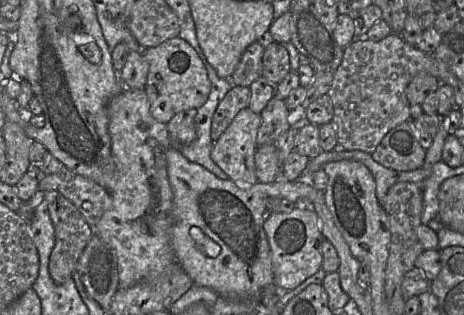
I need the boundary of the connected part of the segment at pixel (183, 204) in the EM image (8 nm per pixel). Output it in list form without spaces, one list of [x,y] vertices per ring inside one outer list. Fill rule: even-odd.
[[[171,146],[170,149],[166,153],[166,162],[167,162],[167,173],[169,183],[173,193],[173,206],[172,206],[172,220],[173,226],[171,231],[171,244],[174,252],[174,256],[176,261],[181,265],[182,269],[189,275],[190,279],[193,281],[194,285],[207,287],[215,291],[219,296],[225,299],[248,299],[250,297],[257,297],[259,296],[267,287],[270,285],[274,285],[274,270],[273,270],[273,262],[271,256],[271,250],[268,243],[268,239],[264,230],[264,222],[267,217],[267,214],[274,213],[268,212],[266,209],[266,202],[271,197],[282,198],[288,201],[293,202],[296,204],[297,208],[307,208],[313,210],[313,202],[318,194],[318,190],[313,185],[308,185],[302,181],[293,181],[290,182],[288,180],[279,180],[273,183],[262,184],[257,183],[250,187],[249,189],[242,189],[240,188],[235,182],[232,180],[221,180],[212,174],[210,171],[205,169],[199,164],[192,163],[188,159],[184,157],[181,151],[174,146]],[[192,227],[197,227],[202,232],[211,238],[214,242],[216,242],[220,246],[220,253],[218,256],[214,258],[209,258],[205,256],[203,253],[199,251],[197,248],[196,242],[193,240],[190,234],[190,230]]]

